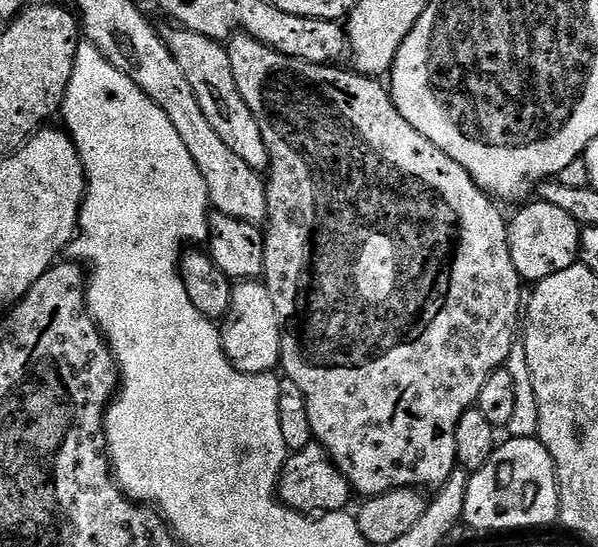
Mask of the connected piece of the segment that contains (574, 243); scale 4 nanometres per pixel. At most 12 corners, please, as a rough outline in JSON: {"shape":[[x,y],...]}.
{"shape":[[539,200],[508,224],[528,284],[577,265],[582,229]]}

